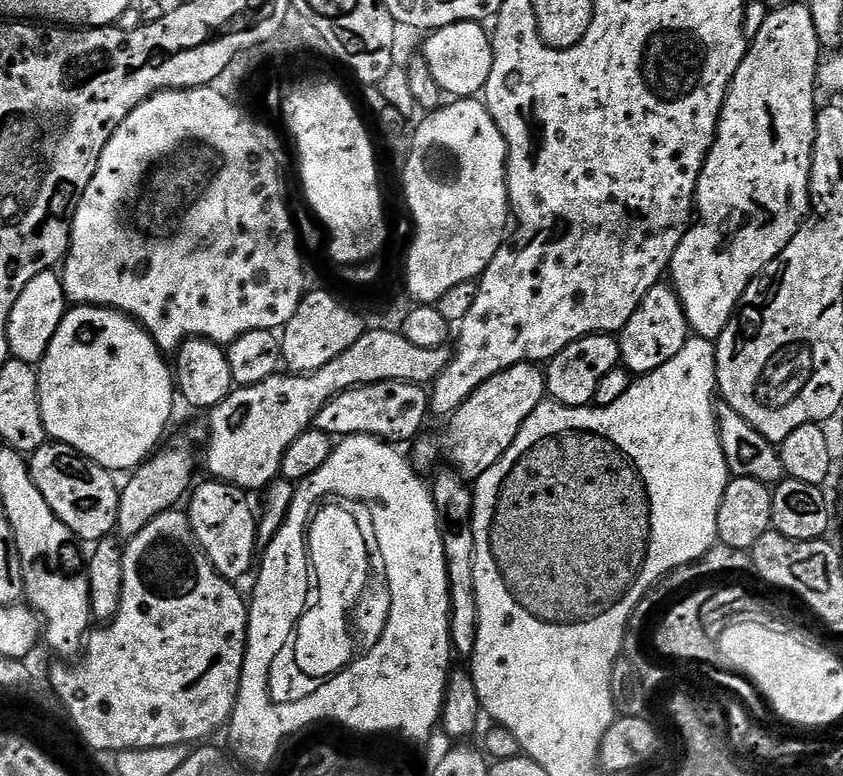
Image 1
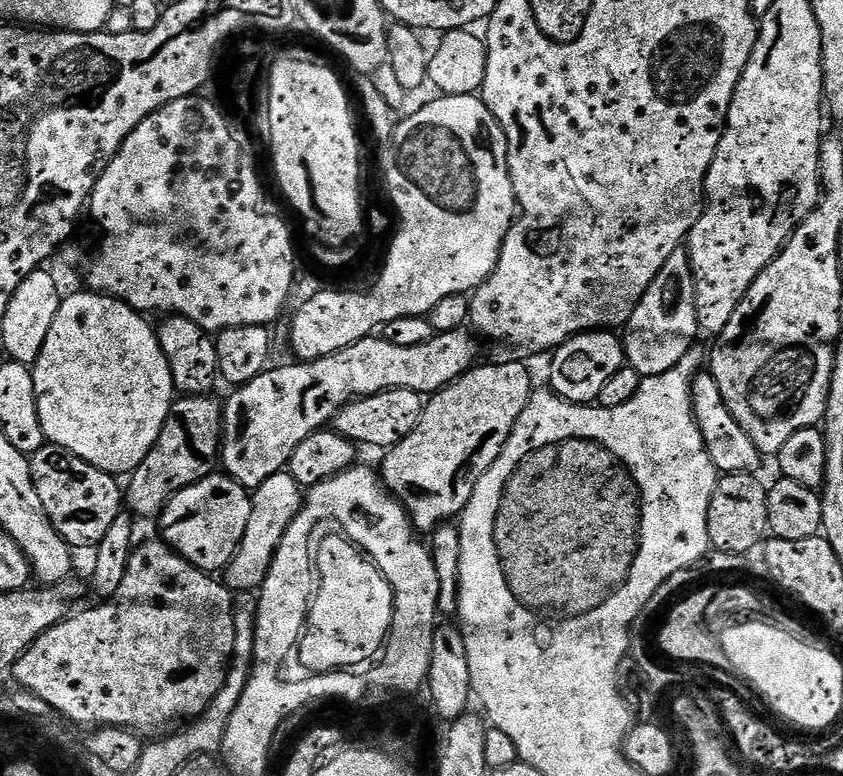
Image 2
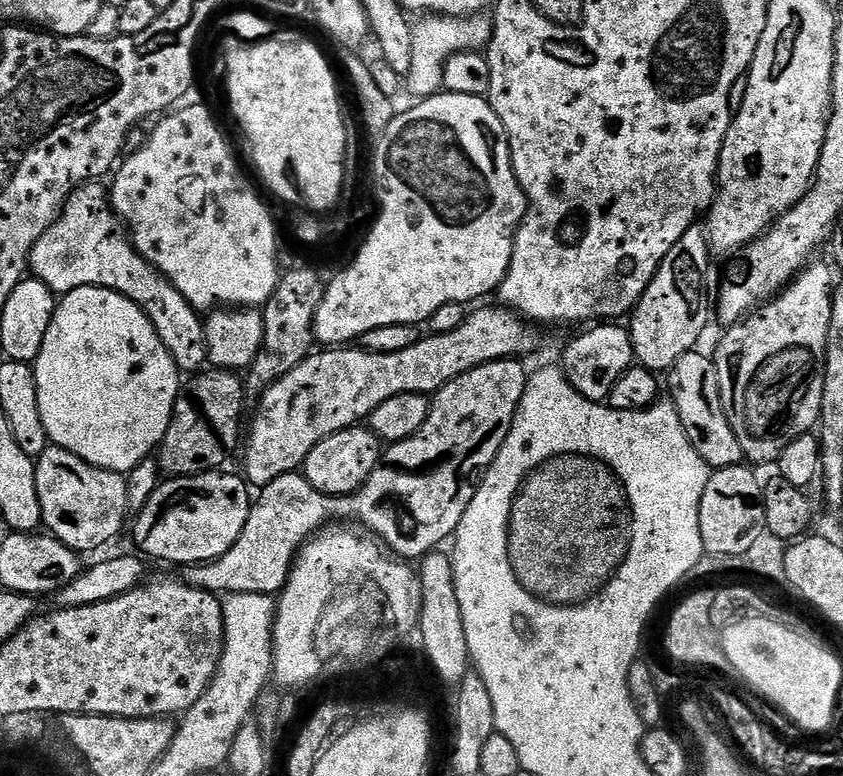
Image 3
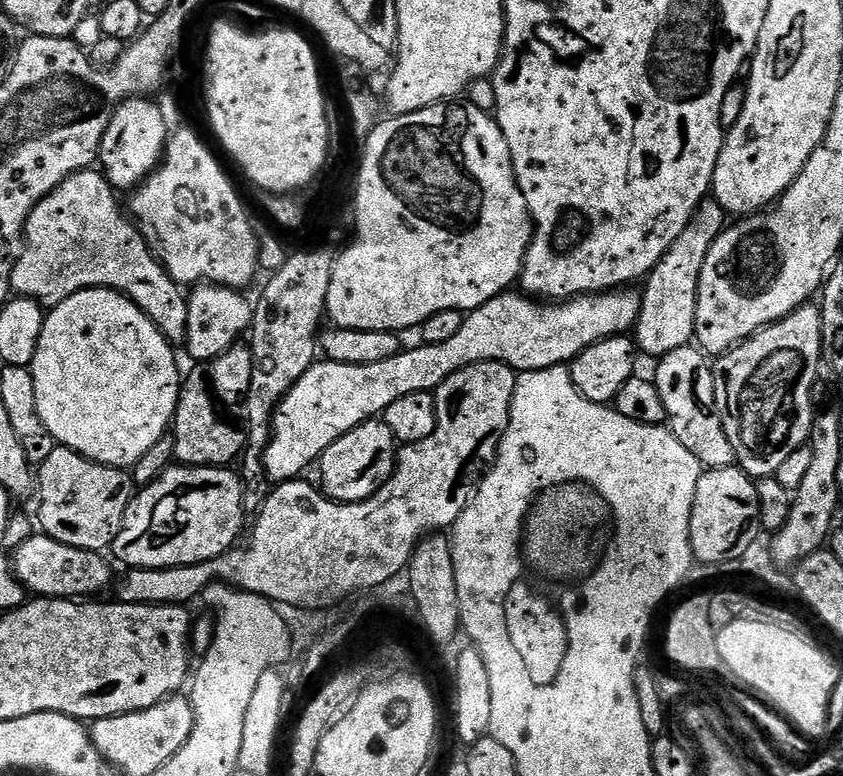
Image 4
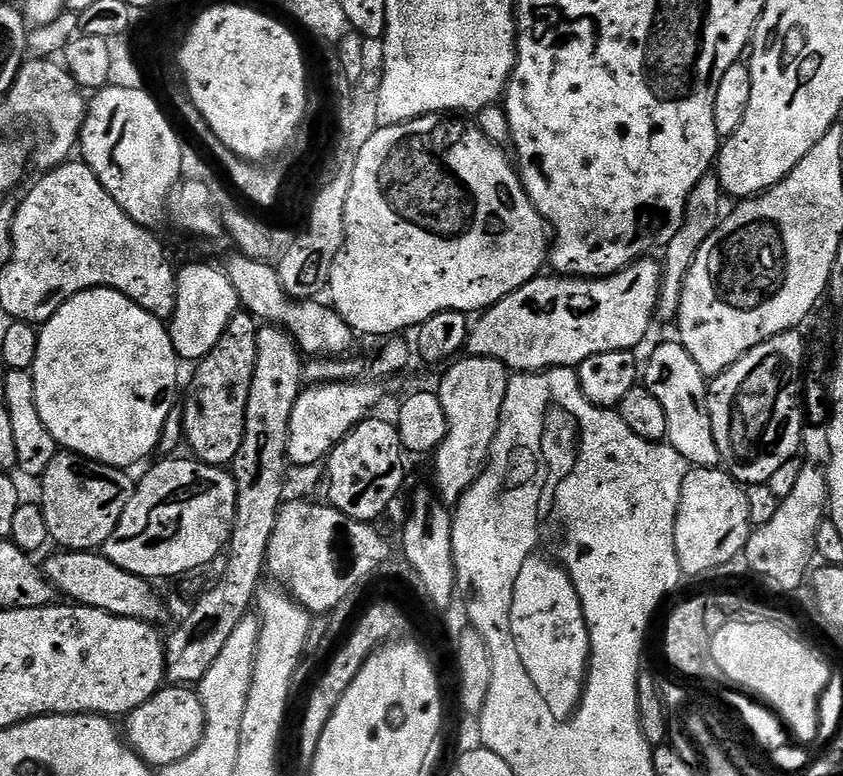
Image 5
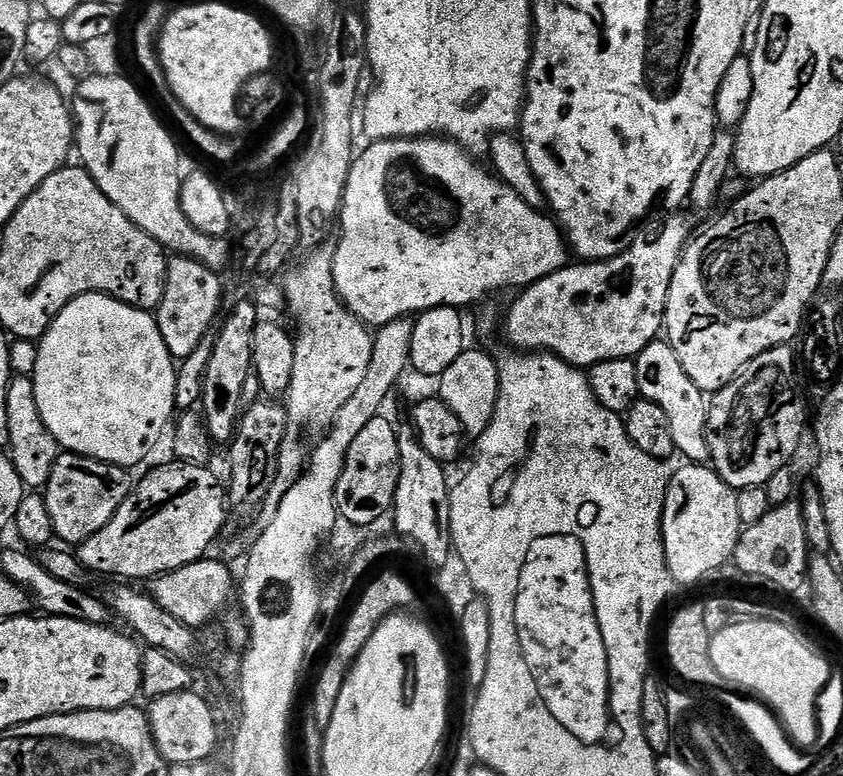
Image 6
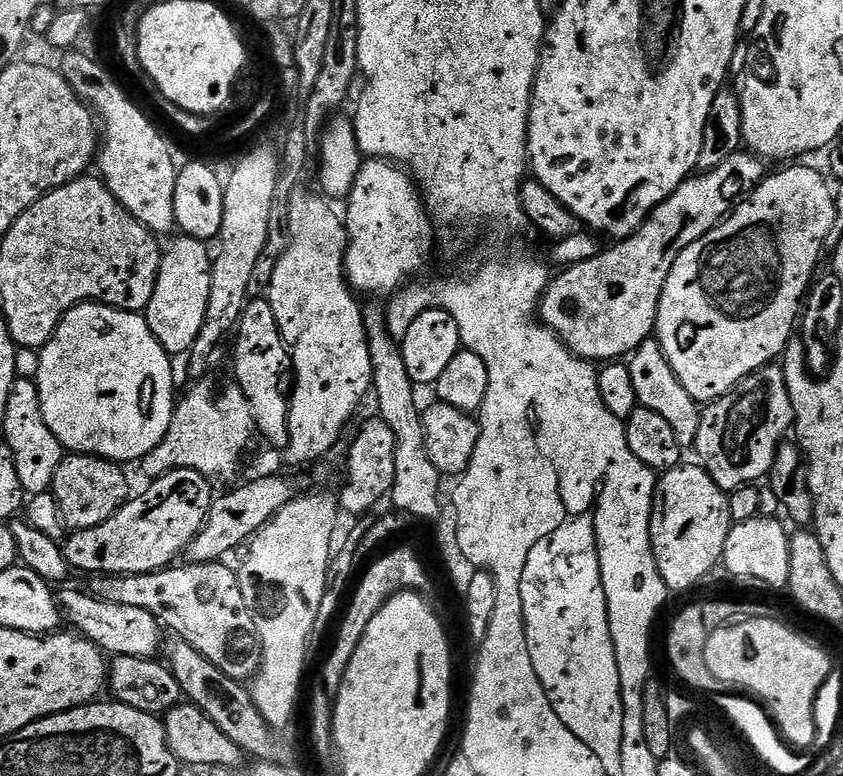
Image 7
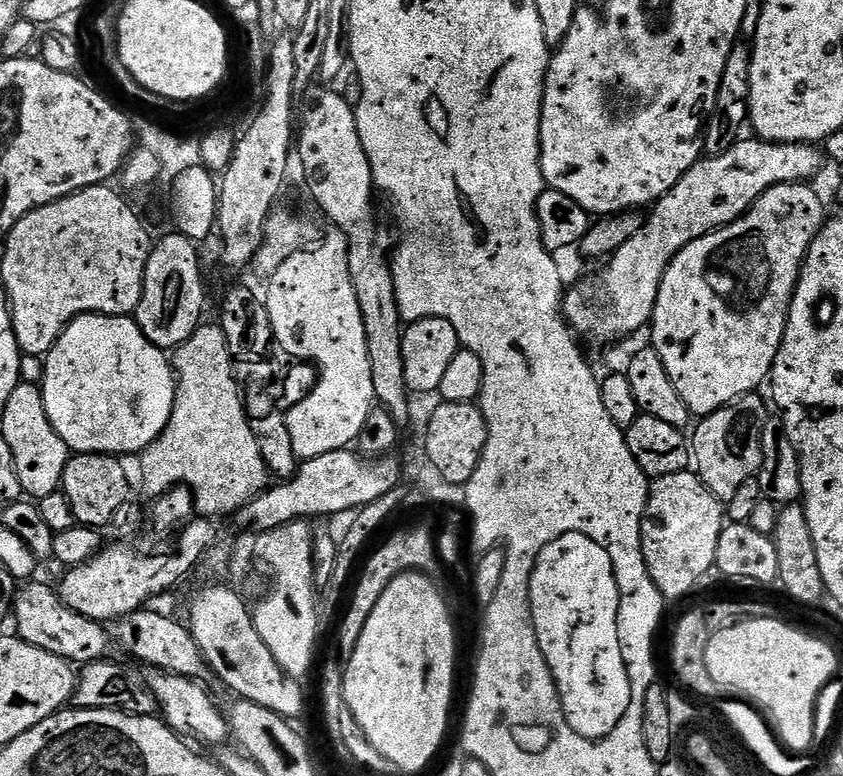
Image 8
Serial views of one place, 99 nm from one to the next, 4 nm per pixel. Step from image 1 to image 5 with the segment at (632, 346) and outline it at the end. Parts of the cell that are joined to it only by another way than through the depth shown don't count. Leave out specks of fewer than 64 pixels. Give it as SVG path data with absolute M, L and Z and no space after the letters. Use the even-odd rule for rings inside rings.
M715 174L703 176L698 182L698 186L694 186L694 190L686 202L682 226L678 230L678 234L674 234L674 238L670 238L670 242L663 249L660 297L656 303L655 319L657 321L675 321L679 317L682 292L688 271L698 254L698 250L702 250L702 242L706 242L706 238L710 238L710 234L714 234L714 230L718 230L721 220L724 219L726 215L724 200L726 201L724 187L720 184L719 176Z

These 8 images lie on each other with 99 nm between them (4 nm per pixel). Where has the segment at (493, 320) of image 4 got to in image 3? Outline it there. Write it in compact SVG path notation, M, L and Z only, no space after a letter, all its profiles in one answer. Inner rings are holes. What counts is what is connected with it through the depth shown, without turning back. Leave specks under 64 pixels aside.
M503 307L480 308L469 311L468 317L458 326L458 330L450 330L450 334L428 334L417 339L414 346L406 350L398 350L394 354L370 352L360 346L336 346L331 350L313 351L290 374L286 374L274 386L264 391L259 397L256 408L256 417L252 425L246 428L246 443L244 448L244 472L247 483L253 489L266 487L274 478L282 474L290 474L303 469L304 459L322 442L322 438L330 438L330 434L338 434L347 428L357 427L361 422L367 421L368 416L386 398L394 398L398 394L407 392L422 392L435 394L442 386L449 384L454 378L466 374L483 364L505 358L525 358L536 347L540 340L531 332L533 329L517 313Z

